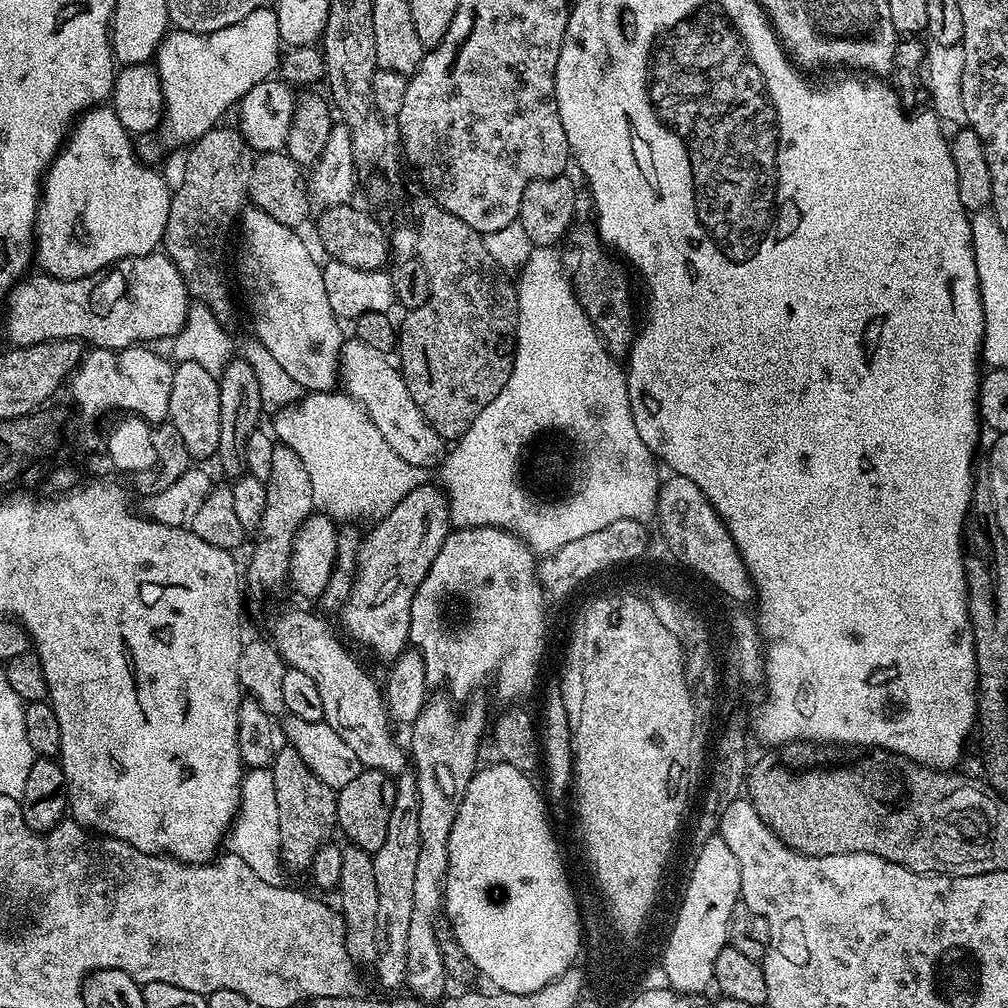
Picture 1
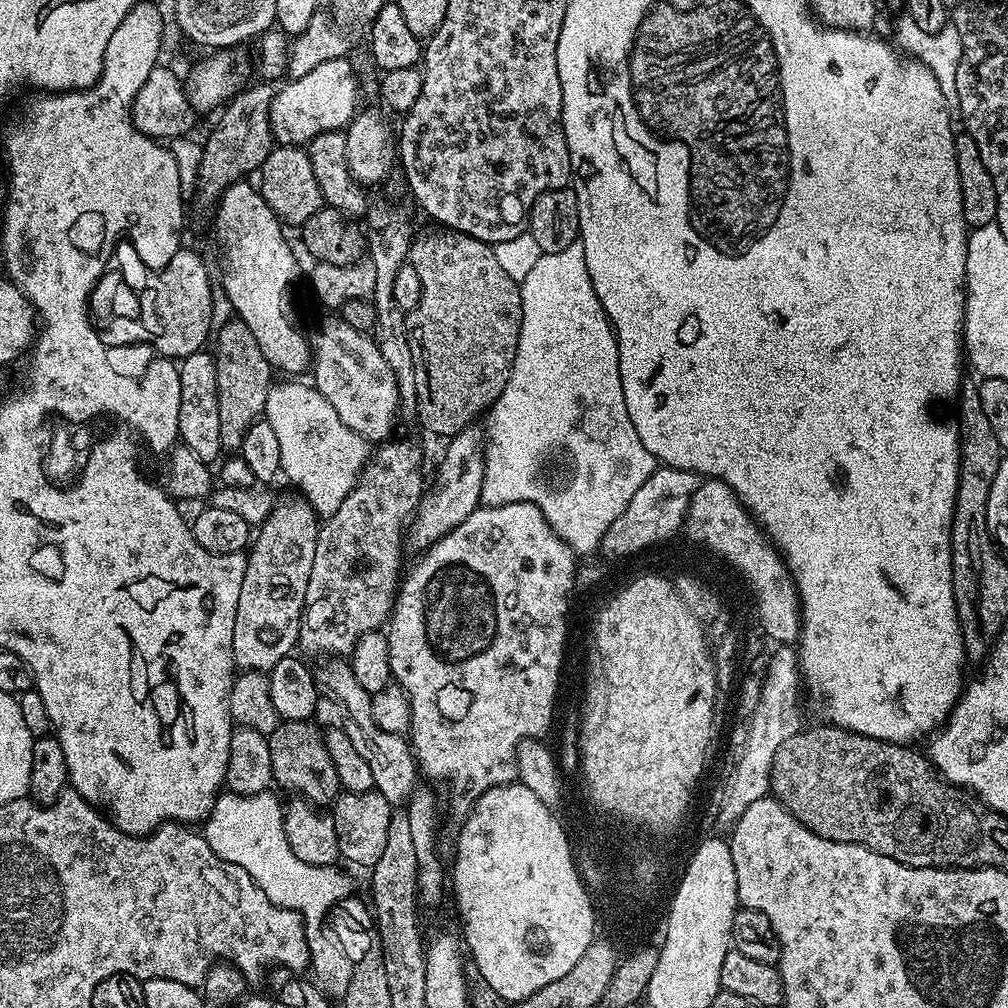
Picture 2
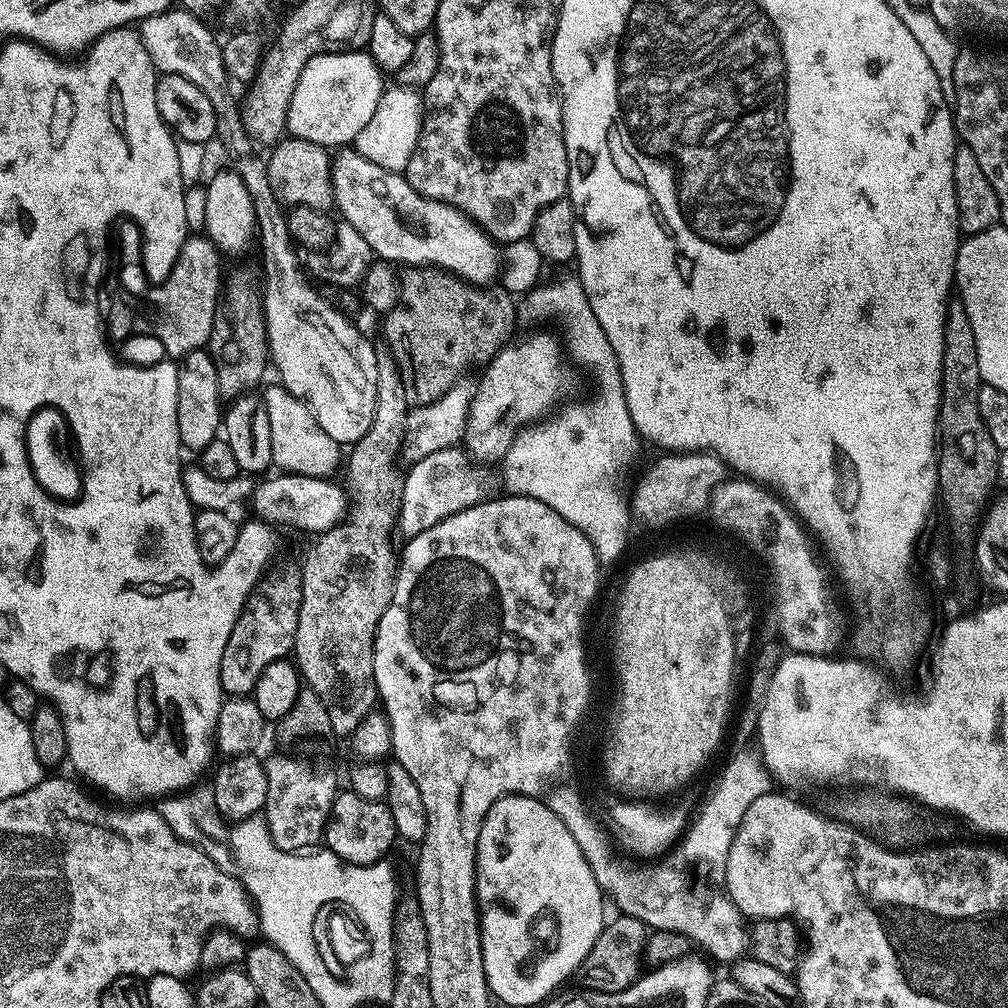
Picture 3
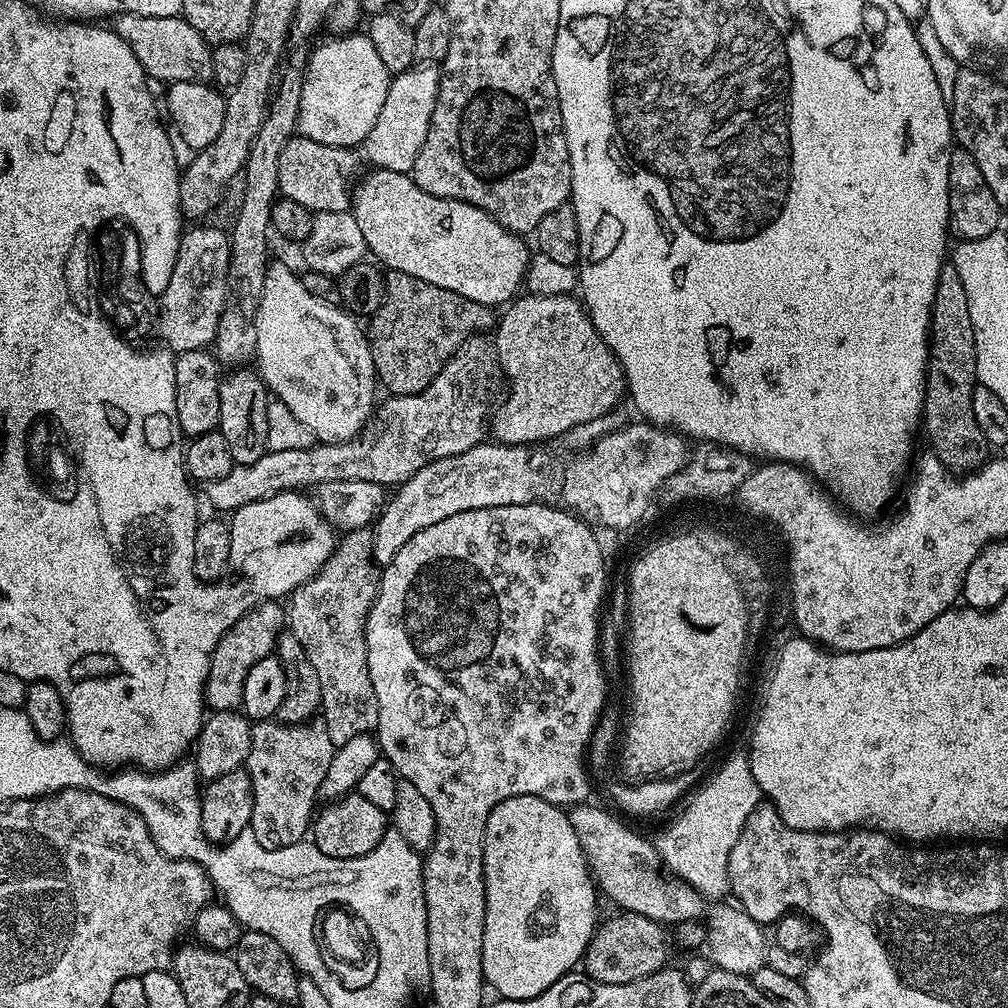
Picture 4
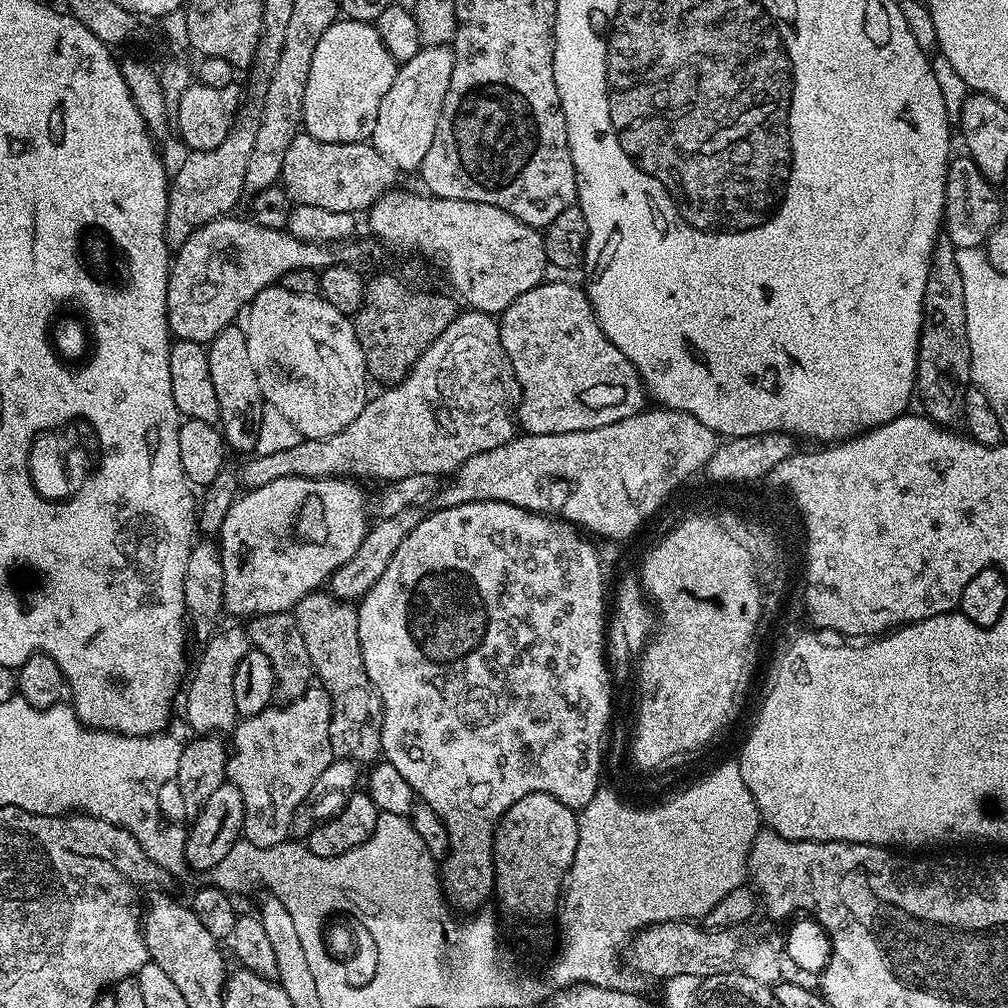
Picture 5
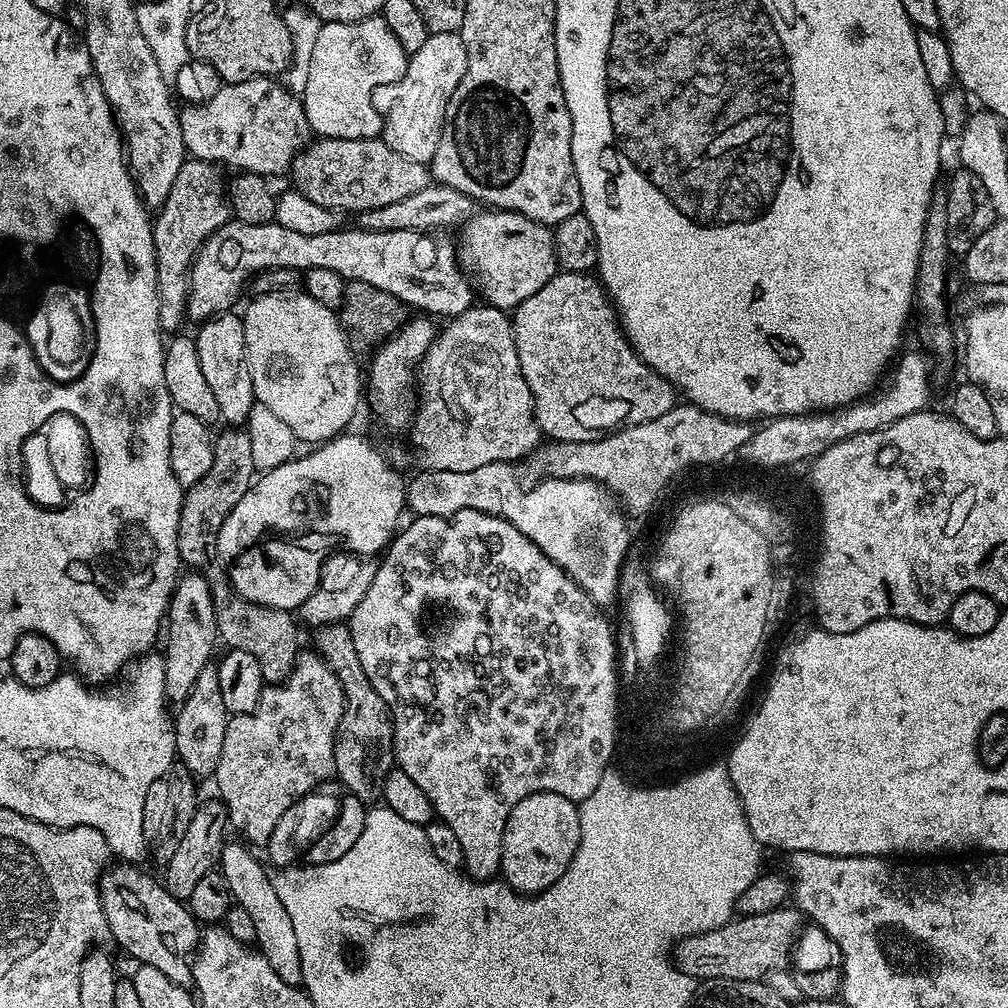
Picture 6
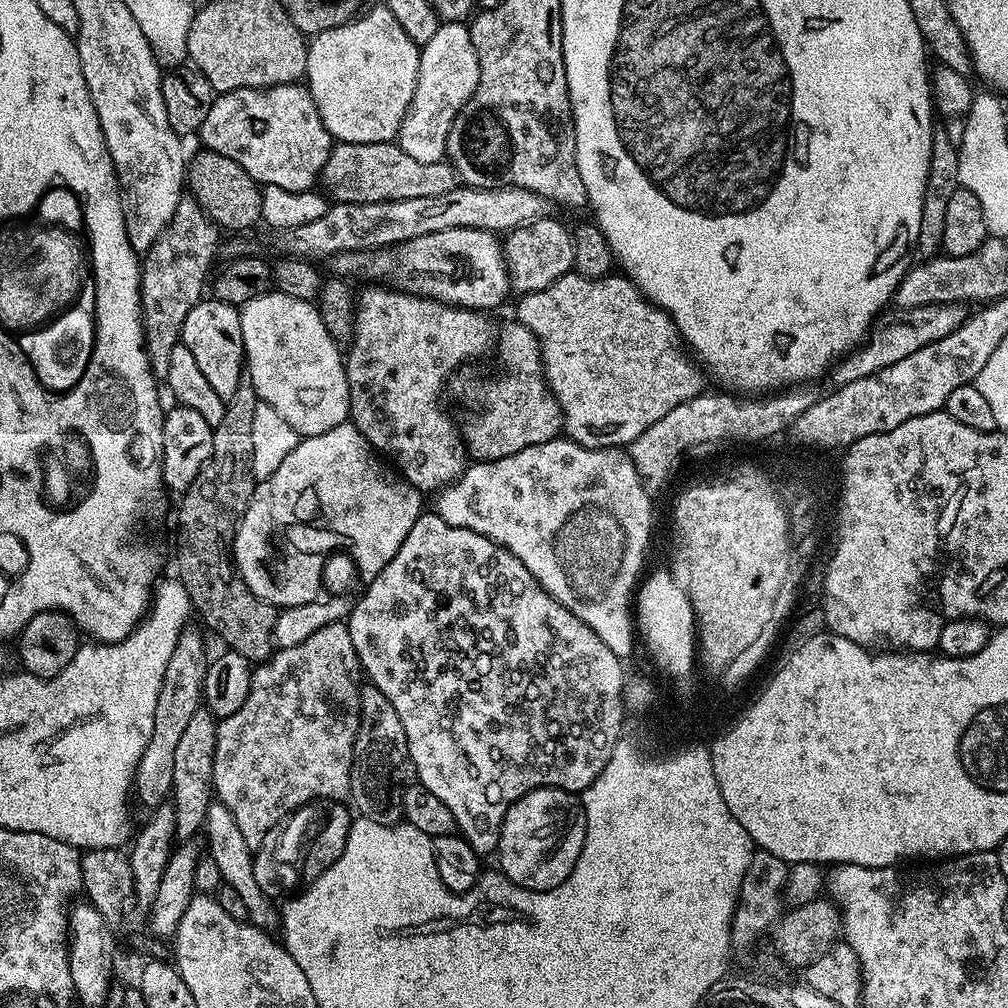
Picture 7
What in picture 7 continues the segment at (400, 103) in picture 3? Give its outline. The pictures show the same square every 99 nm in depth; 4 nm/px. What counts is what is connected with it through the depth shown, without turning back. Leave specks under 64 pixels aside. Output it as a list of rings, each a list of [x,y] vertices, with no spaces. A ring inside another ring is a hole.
[[[464,22],[441,23],[438,34],[434,34],[434,38],[430,38],[430,42],[426,42],[420,48],[418,82],[414,98],[400,123],[398,137],[400,148],[406,150],[406,154],[410,154],[410,158],[414,158],[417,162],[433,164],[445,159],[448,135],[454,118],[478,86],[480,77],[478,54],[474,50],[474,42],[468,29],[469,25]]]

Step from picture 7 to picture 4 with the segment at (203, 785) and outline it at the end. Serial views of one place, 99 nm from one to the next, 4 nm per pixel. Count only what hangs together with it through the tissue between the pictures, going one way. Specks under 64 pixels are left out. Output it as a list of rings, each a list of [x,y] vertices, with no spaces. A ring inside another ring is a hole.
[[[265,600],[238,618],[234,626],[224,630],[222,638],[212,655],[212,665],[204,683],[204,702],[212,712],[235,712],[242,702],[242,686],[250,666],[262,662],[262,658],[273,655],[276,639],[286,628],[286,608],[283,603]]]

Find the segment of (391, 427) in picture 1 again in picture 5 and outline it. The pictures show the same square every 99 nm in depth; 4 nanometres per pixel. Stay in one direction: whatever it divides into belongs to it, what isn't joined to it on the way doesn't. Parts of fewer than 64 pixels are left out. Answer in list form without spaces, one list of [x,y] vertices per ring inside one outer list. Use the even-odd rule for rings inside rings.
[[[282,286],[261,290],[253,297],[247,312],[248,357],[250,362],[254,362],[258,386],[265,401],[282,410],[282,415],[294,422],[303,439],[330,438],[330,434],[338,434],[346,426],[350,426],[350,422],[354,422],[358,414],[362,414],[364,405],[370,399],[370,377],[362,346],[358,346],[356,331],[349,317],[334,310],[334,306],[330,306],[330,302],[319,295],[294,294]]]

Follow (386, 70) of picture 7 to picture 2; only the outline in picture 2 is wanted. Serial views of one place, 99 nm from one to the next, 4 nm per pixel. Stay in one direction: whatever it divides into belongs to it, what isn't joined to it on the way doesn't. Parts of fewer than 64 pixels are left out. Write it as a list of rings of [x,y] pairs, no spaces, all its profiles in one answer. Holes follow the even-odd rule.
[[[349,59],[331,60],[322,62],[322,66],[314,66],[310,74],[297,76],[287,81],[289,84],[277,91],[270,106],[270,126],[272,127],[272,138],[280,146],[306,146],[318,134],[323,132],[339,132],[347,129],[348,124],[356,117],[358,105],[362,100],[360,81],[356,71],[352,69]]]

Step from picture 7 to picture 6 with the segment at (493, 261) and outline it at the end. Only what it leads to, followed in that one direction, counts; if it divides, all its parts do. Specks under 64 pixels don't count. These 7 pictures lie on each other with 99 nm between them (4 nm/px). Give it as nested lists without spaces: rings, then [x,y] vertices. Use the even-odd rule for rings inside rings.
[[[229,220],[218,230],[214,230],[214,234],[210,234],[210,238],[200,247],[200,251],[196,253],[194,260],[192,261],[192,268],[189,272],[189,290],[187,300],[186,316],[189,321],[196,320],[195,322],[203,322],[205,320],[211,320],[213,316],[218,316],[222,312],[229,311],[234,305],[232,305],[240,290],[247,285],[248,281],[251,281],[253,276],[264,269],[284,268],[284,269],[298,269],[301,272],[308,271],[310,269],[330,269],[338,273],[339,276],[345,280],[360,280],[366,282],[368,285],[377,286],[380,290],[386,290],[387,293],[392,293],[396,298],[402,301],[407,307],[412,306],[418,308],[417,311],[428,313],[429,315],[435,316],[434,314],[440,314],[443,318],[451,318],[453,316],[460,316],[469,308],[475,305],[476,292],[471,284],[471,281],[465,276],[465,273],[460,267],[460,258],[458,255],[457,247],[455,243],[452,243],[444,236],[444,234],[435,233],[424,233],[416,231],[366,231],[361,228],[354,228],[354,230],[346,230],[346,228],[339,228],[334,231],[328,231],[326,234],[299,234],[296,230],[289,230],[286,226],[277,224],[276,221],[264,224],[254,223],[242,223],[237,220]]]

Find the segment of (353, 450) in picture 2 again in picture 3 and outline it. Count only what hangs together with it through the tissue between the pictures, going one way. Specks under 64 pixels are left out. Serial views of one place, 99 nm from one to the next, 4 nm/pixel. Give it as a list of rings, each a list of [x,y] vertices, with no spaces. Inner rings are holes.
[[[273,382],[262,392],[266,414],[270,418],[270,442],[274,449],[273,465],[281,473],[310,475],[314,478],[335,477],[336,467],[342,464],[342,446],[318,426],[314,414],[304,401],[284,389],[283,384]]]

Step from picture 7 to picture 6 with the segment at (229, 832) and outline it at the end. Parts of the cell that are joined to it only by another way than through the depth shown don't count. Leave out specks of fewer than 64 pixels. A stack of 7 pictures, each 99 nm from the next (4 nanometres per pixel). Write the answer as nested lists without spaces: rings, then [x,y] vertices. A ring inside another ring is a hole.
[[[225,843],[218,871],[226,878],[228,888],[232,891],[232,899],[254,922],[254,932],[258,943],[258,951],[270,962],[274,974],[282,978],[282,982],[299,985],[303,981],[302,958],[298,950],[298,937],[294,931],[292,915],[282,906],[280,888],[272,885],[266,869],[260,865],[260,860],[255,856],[253,849],[247,843],[240,844]]]

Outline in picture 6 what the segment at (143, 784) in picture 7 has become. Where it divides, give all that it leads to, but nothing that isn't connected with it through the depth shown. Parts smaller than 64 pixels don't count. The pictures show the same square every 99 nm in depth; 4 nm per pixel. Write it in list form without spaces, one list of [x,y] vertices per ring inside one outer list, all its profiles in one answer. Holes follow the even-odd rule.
[[[188,570],[176,581],[176,590],[172,593],[172,601],[168,603],[166,617],[166,636],[162,667],[164,669],[164,695],[169,701],[183,702],[192,693],[194,682],[198,682],[198,674],[209,667],[212,662],[212,651],[218,645],[216,630],[216,599],[212,596],[213,585],[196,570]]]

